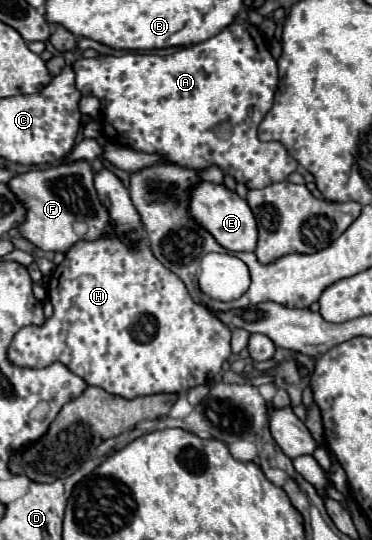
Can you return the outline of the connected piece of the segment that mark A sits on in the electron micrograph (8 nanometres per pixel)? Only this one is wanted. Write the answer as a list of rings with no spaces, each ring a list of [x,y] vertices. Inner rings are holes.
[[[233,23],[215,37],[165,57],[145,53],[127,53],[121,57],[97,55],[91,59],[79,57],[73,63],[73,71],[81,95],[93,95],[101,101],[101,133],[109,143],[131,147],[141,153],[157,153],[165,163],[195,171],[215,165],[237,183],[247,185],[247,189],[263,189],[285,181],[297,169],[297,161],[281,143],[263,143],[257,137],[257,127],[273,105],[279,75],[277,61],[267,51],[259,29],[251,23]],[[217,129],[223,129],[225,139],[217,137]]]

